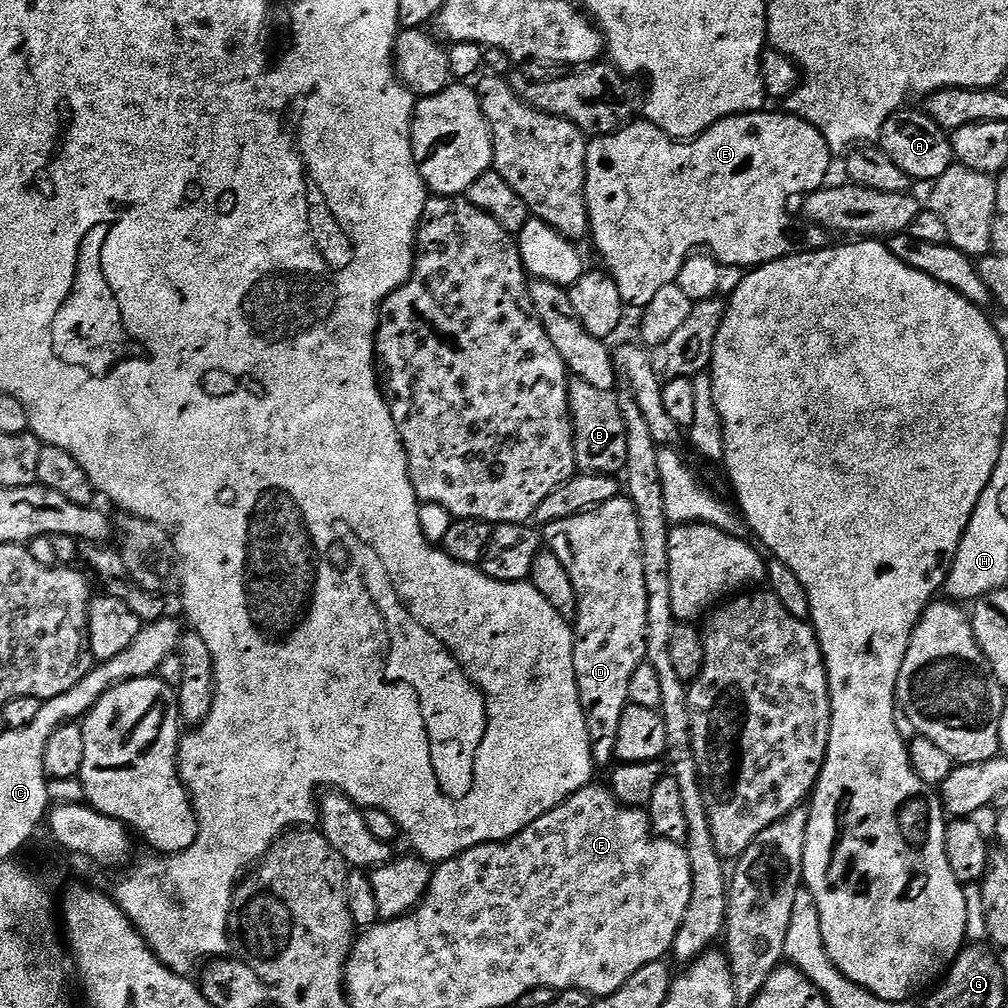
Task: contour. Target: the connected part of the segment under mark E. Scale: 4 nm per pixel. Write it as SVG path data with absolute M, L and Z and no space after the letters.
M761 110L758 112L744 112L740 116L727 116L725 120L719 120L714 126L710 126L702 133L687 142L673 140L662 130L658 130L653 124L647 122L625 123L623 128L616 132L611 132L608 136L597 136L589 139L588 153L586 154L586 202L588 203L588 226L590 229L591 243L596 243L596 248L600 251L600 256L604 259L603 267L606 269L612 281L618 286L618 294L622 294L625 305L629 309L643 310L647 304L654 302L654 294L662 290L662 286L675 284L678 274L688 257L697 250L707 250L716 257L725 269L744 268L751 270L759 268L762 264L769 264L775 260L781 260L787 256L800 256L804 252L817 252L829 247L830 234L824 228L818 228L814 224L801 223L799 219L791 220L788 217L788 200L803 198L809 192L819 192L825 187L828 176L828 167L834 160L834 153L822 138L822 134L810 122L802 118L793 116L787 111L768 112Z

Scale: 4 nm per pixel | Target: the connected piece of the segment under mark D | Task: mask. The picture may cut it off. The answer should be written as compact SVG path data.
M617 498L587 512L543 525L542 540L547 551L554 553L558 562L566 566L566 574L570 574L570 582L574 586L576 614L572 653L576 685L588 727L592 763L597 769L607 769L616 760L618 726L630 703L628 695L634 670L638 670L638 666L648 658L646 574L642 574L642 530L638 530L638 514L627 498Z

